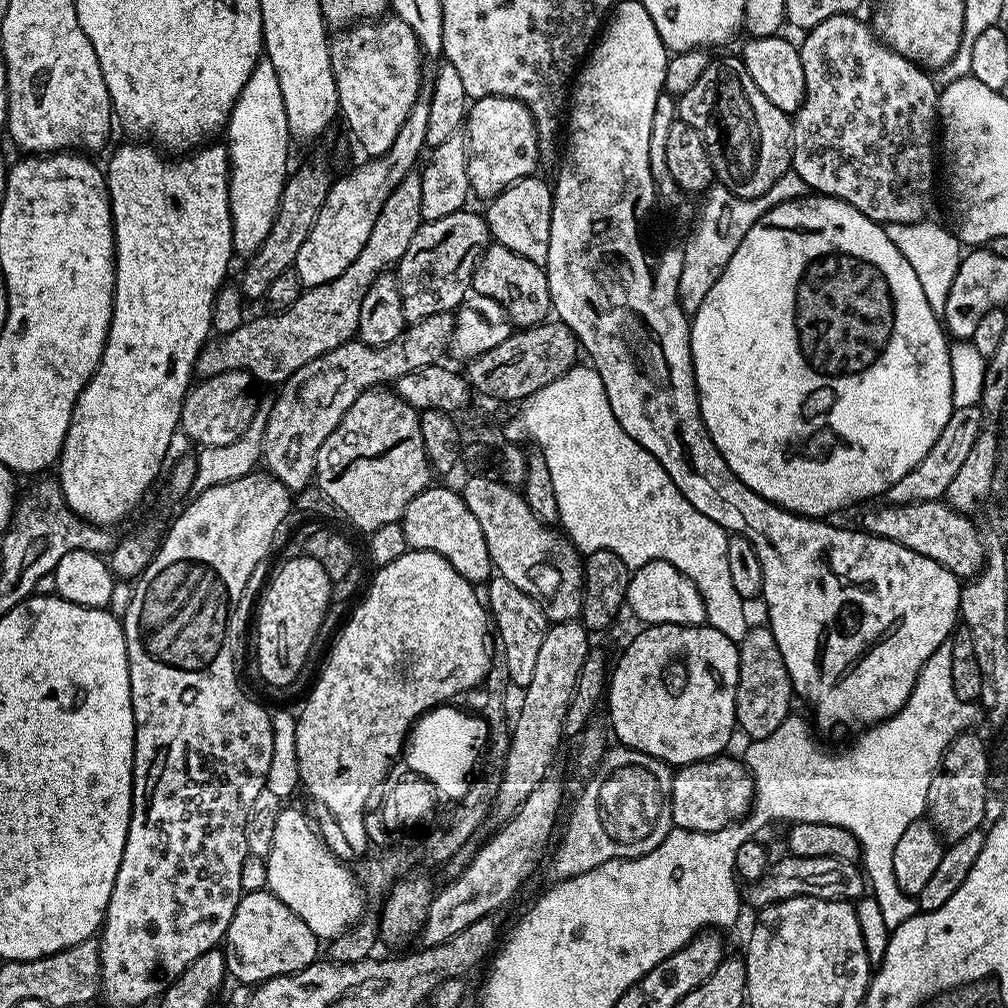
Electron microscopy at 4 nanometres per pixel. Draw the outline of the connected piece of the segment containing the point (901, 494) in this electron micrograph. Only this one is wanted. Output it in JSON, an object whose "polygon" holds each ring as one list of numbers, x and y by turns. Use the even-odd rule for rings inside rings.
{"polygon":[[979,407,955,409,942,434,938,434,938,442,930,446,930,454,910,470,910,474,904,475,894,487,889,488,886,493,888,504,913,504,914,502,930,502,931,500,944,500,948,495,950,482,954,482,962,462,974,450,974,442,980,433,980,421,982,417]]}

